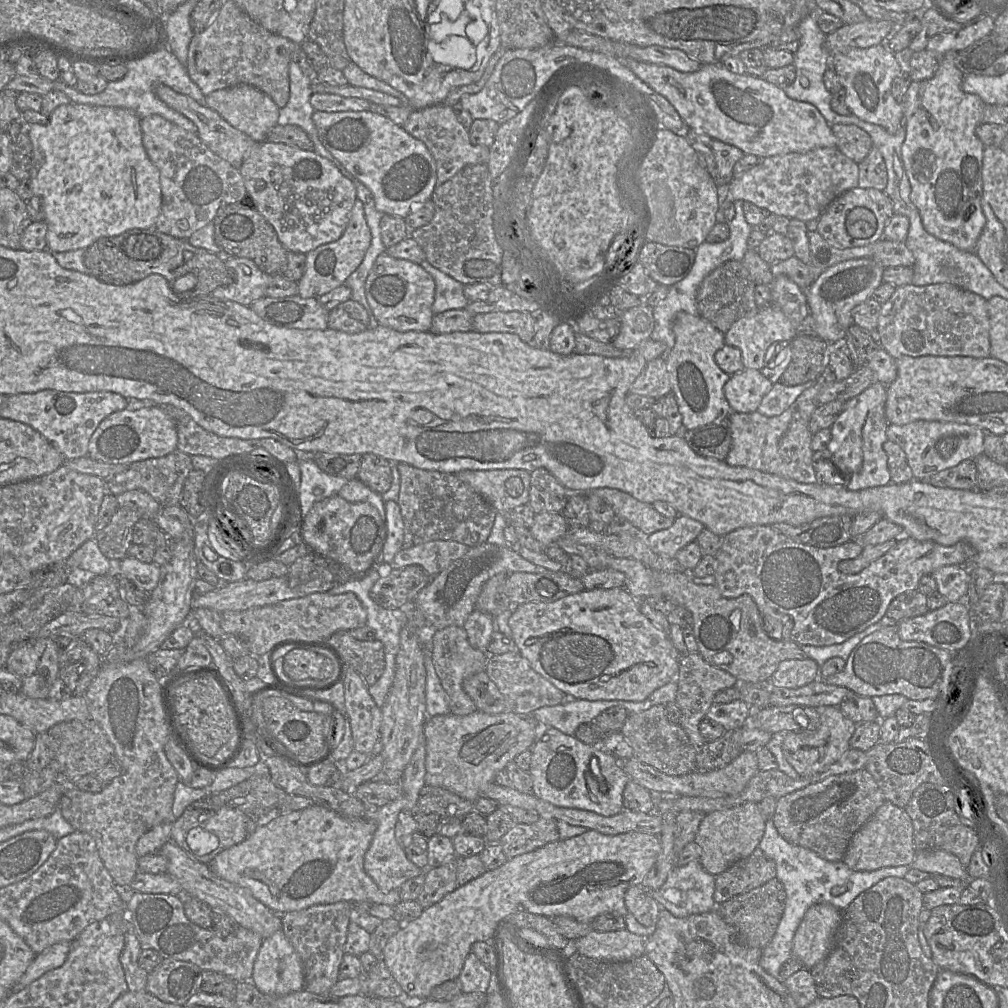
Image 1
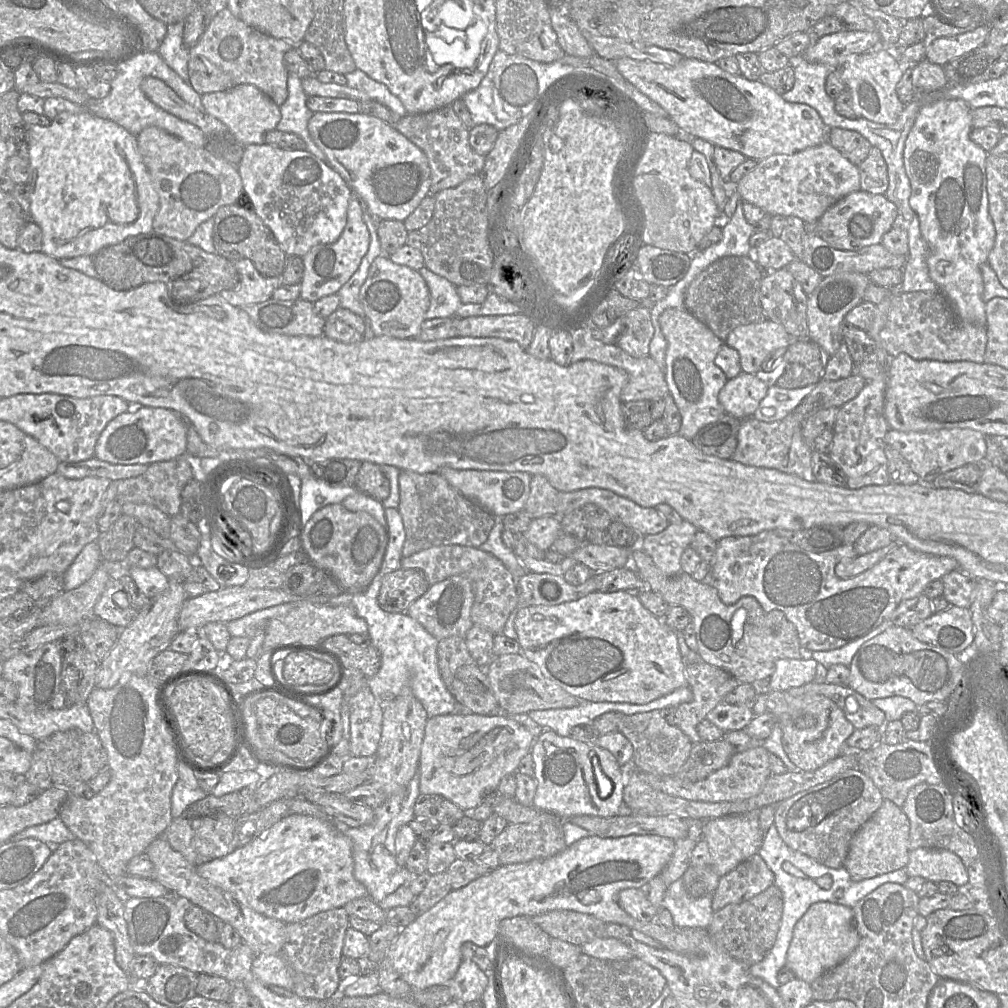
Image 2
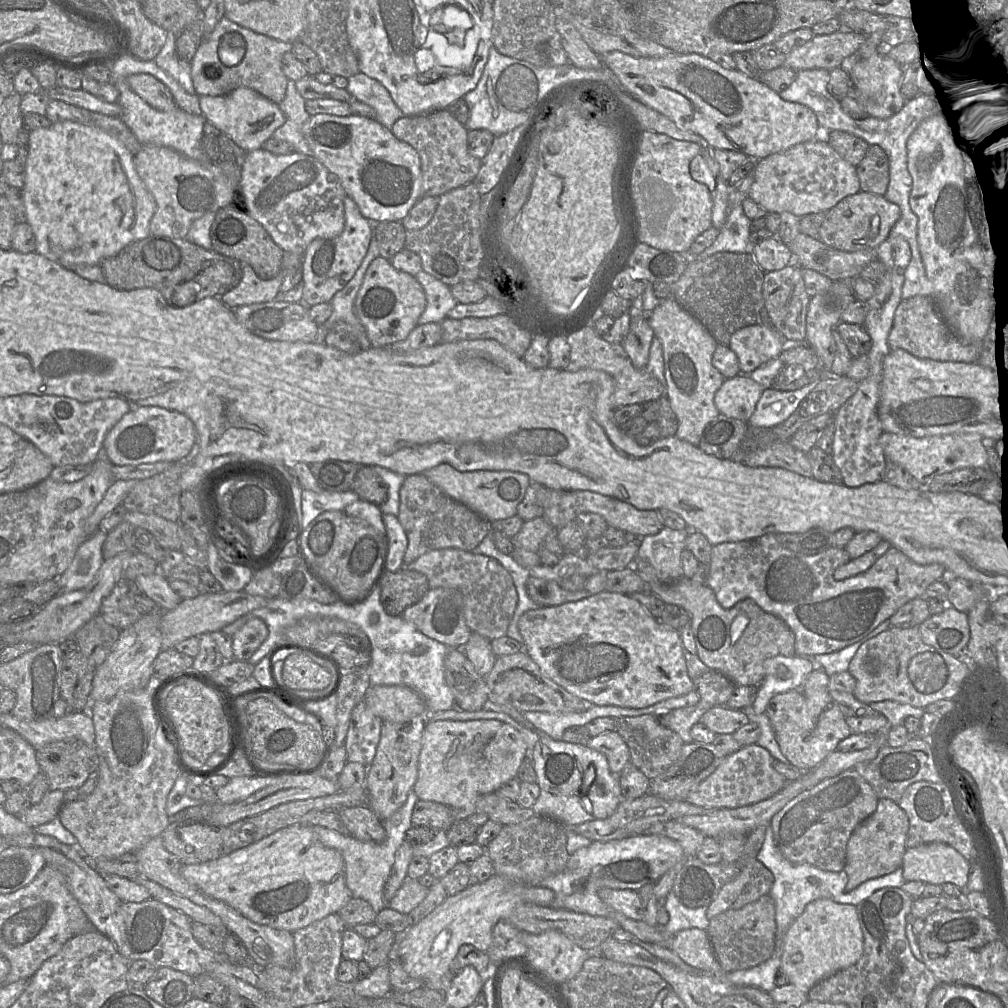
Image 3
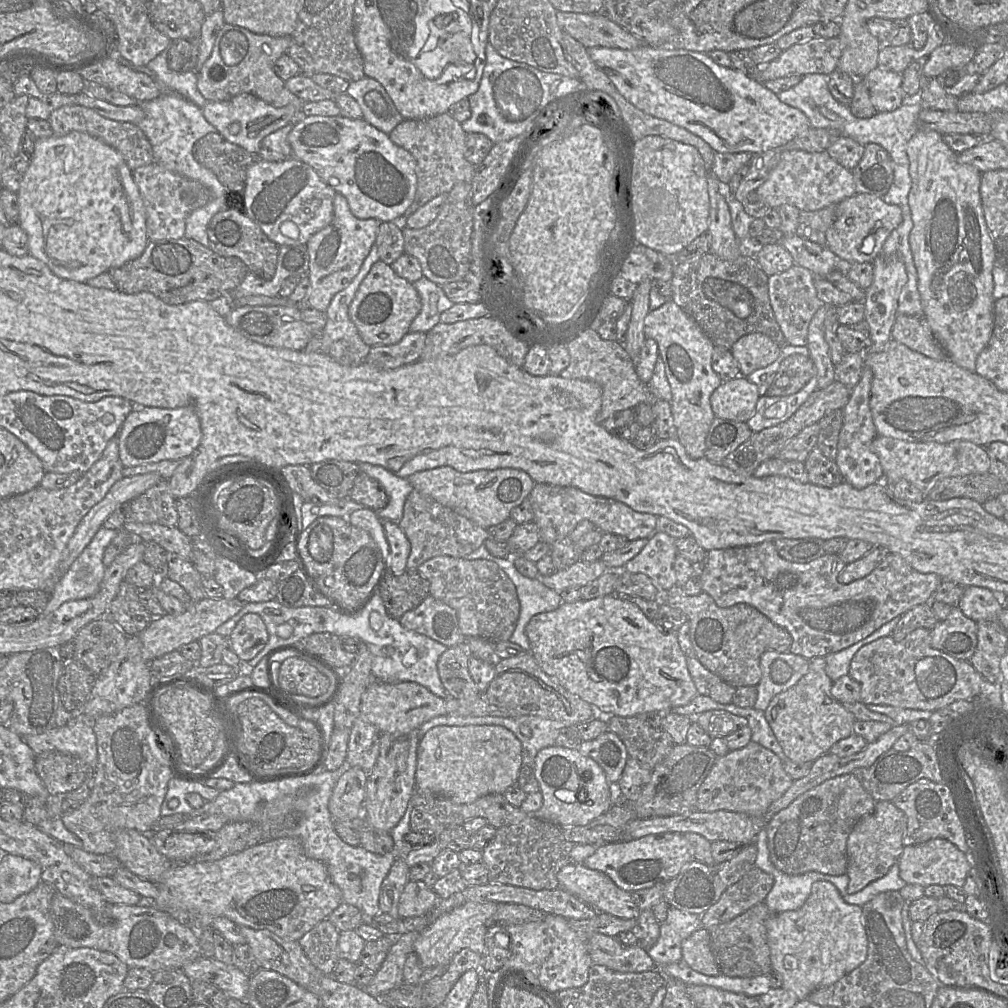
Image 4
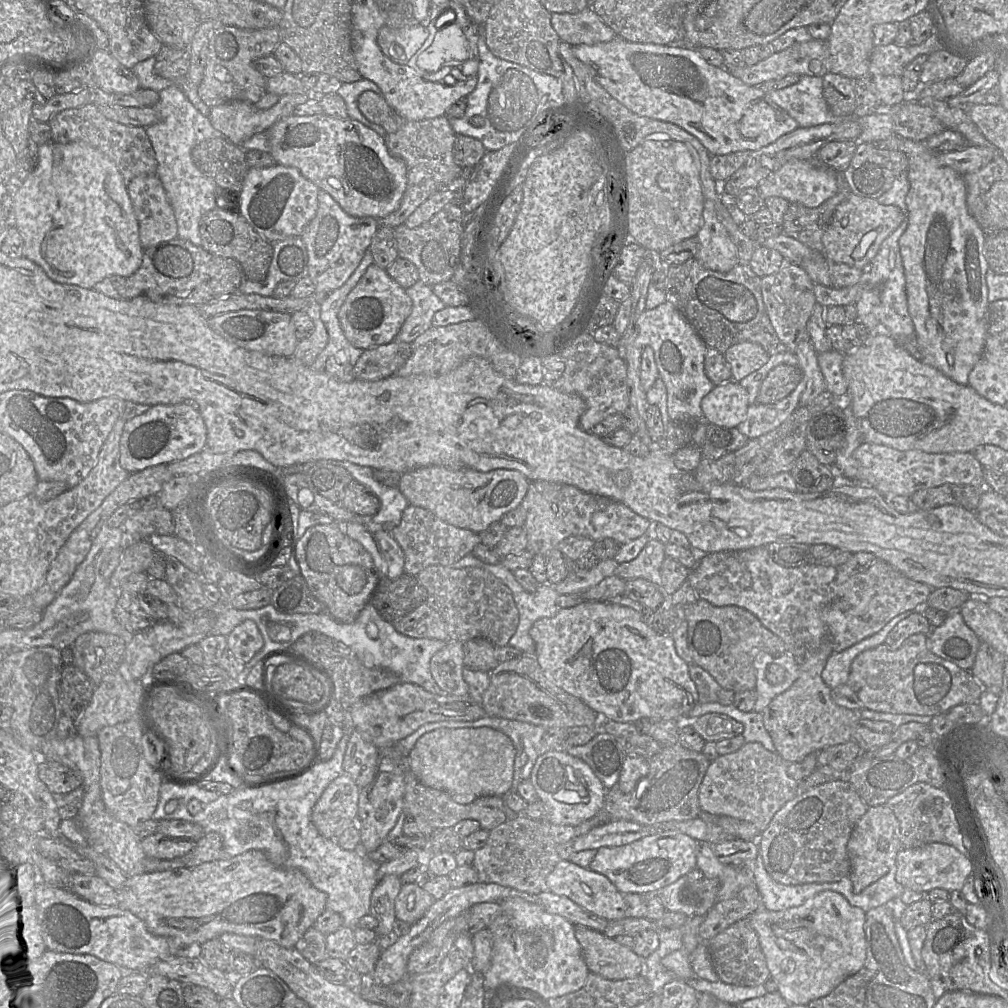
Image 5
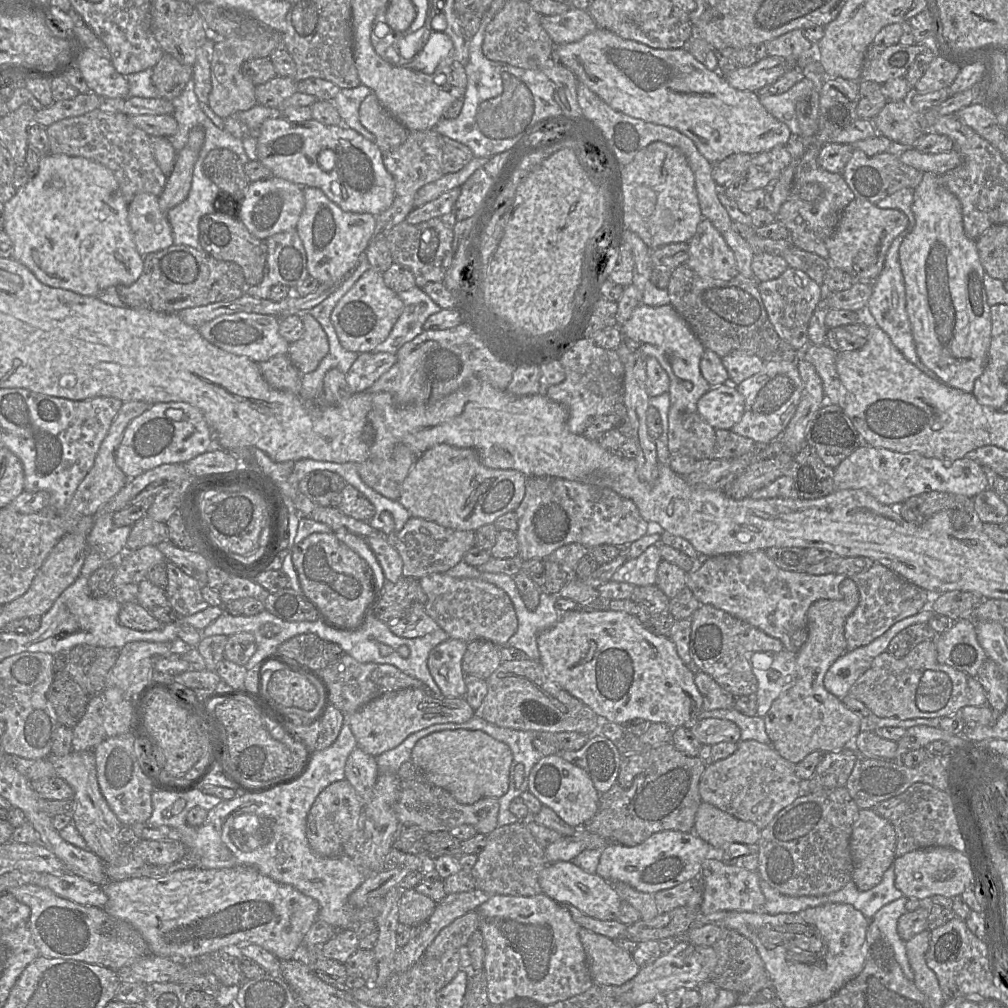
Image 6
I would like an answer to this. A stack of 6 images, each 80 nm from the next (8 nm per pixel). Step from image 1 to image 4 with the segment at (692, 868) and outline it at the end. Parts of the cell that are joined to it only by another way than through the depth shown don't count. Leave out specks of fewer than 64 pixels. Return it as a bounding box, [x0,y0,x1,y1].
[645,906,703,968]

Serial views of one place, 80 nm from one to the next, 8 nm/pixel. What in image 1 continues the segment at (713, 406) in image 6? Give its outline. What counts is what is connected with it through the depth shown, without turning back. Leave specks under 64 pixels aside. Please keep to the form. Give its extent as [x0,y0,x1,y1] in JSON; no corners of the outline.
[724,368,773,412]

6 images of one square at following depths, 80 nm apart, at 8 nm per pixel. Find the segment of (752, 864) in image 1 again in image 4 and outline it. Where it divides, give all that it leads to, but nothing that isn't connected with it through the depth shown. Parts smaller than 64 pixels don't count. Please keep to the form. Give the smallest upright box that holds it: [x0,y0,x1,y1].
[702,866,773,931]

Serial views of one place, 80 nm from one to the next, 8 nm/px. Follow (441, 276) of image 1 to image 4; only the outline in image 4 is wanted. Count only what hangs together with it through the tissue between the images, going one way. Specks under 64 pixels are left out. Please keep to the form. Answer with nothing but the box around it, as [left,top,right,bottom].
[409,276,454,332]

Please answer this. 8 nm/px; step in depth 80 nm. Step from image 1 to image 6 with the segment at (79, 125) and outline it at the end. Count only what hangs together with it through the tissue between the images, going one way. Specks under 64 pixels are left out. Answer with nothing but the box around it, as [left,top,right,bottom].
[3,153,144,297]

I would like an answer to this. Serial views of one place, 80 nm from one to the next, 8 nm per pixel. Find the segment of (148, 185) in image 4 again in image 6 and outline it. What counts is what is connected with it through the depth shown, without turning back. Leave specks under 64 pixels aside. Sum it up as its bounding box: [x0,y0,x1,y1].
[128,194,173,256]

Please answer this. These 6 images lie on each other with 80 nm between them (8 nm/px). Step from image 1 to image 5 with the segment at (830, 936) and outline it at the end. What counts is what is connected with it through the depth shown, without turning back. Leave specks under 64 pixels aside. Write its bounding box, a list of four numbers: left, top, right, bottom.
[747,890,866,1005]

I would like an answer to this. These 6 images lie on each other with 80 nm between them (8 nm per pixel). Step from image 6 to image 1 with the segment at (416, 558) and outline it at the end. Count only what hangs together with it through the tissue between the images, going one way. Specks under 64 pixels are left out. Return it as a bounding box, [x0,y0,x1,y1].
[393,462,497,548]

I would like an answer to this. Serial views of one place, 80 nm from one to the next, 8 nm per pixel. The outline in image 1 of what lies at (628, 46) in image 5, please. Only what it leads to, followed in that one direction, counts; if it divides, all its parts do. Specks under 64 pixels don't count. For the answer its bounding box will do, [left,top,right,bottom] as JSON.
[619,59,836,159]

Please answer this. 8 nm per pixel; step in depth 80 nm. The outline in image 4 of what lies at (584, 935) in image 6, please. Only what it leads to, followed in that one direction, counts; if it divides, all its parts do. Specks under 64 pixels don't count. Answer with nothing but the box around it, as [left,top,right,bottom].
[586,933,656,973]

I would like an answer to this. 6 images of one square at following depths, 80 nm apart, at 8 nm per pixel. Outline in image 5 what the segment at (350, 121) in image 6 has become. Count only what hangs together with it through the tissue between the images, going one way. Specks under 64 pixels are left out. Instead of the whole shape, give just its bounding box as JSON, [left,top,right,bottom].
[337,78,388,137]

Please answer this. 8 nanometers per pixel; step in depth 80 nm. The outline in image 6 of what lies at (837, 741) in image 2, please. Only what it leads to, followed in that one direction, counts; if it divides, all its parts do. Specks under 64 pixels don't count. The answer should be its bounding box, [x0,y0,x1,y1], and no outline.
[764,579,865,764]

